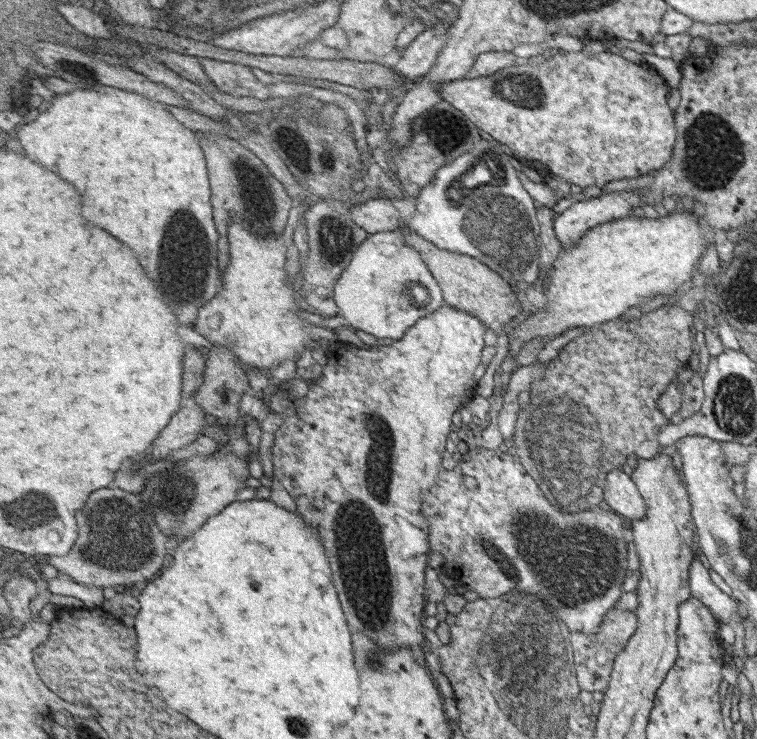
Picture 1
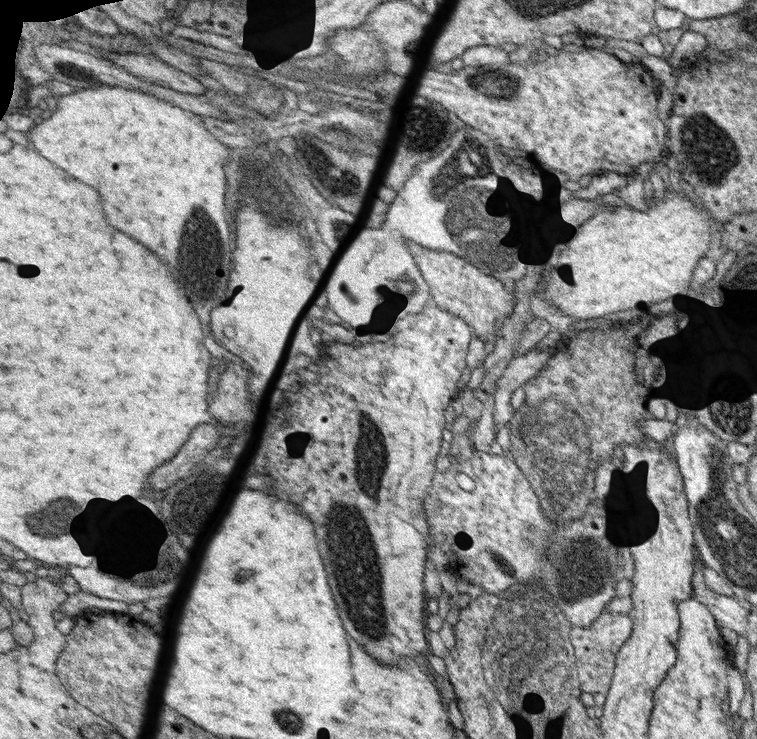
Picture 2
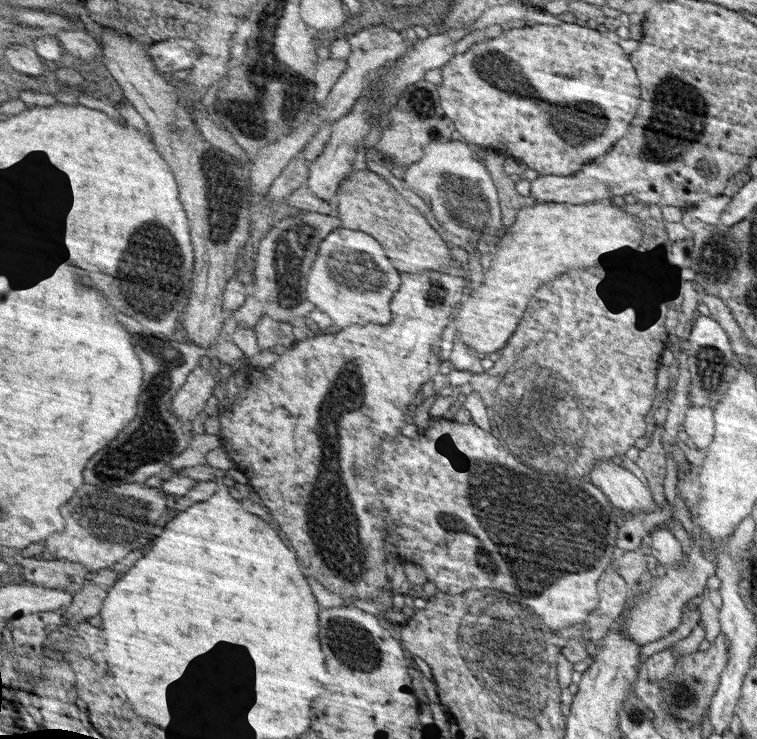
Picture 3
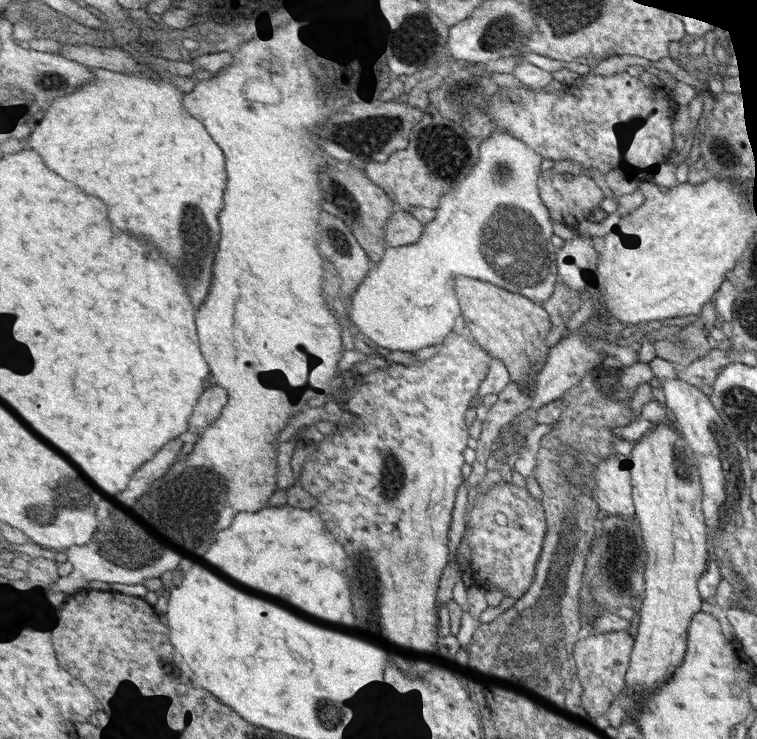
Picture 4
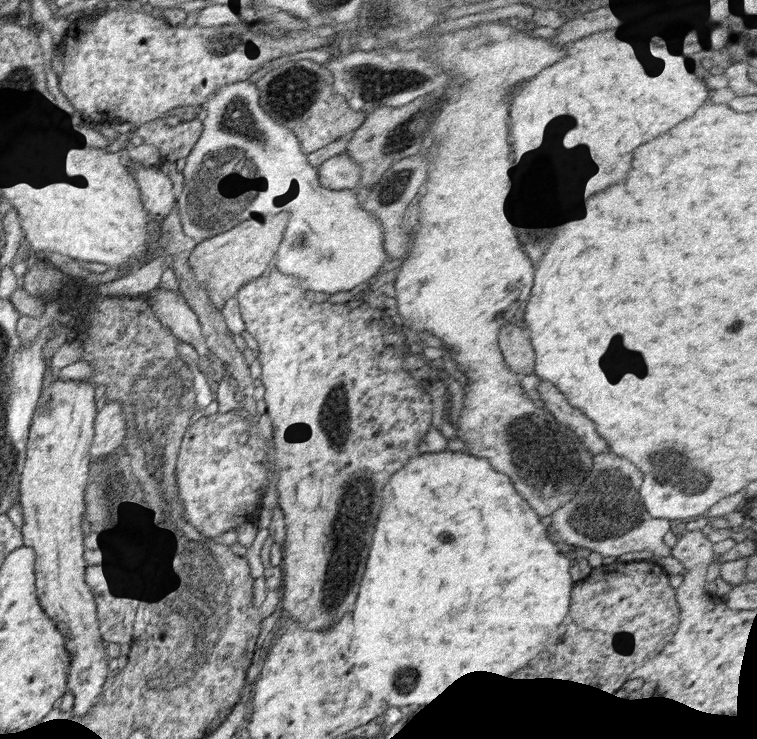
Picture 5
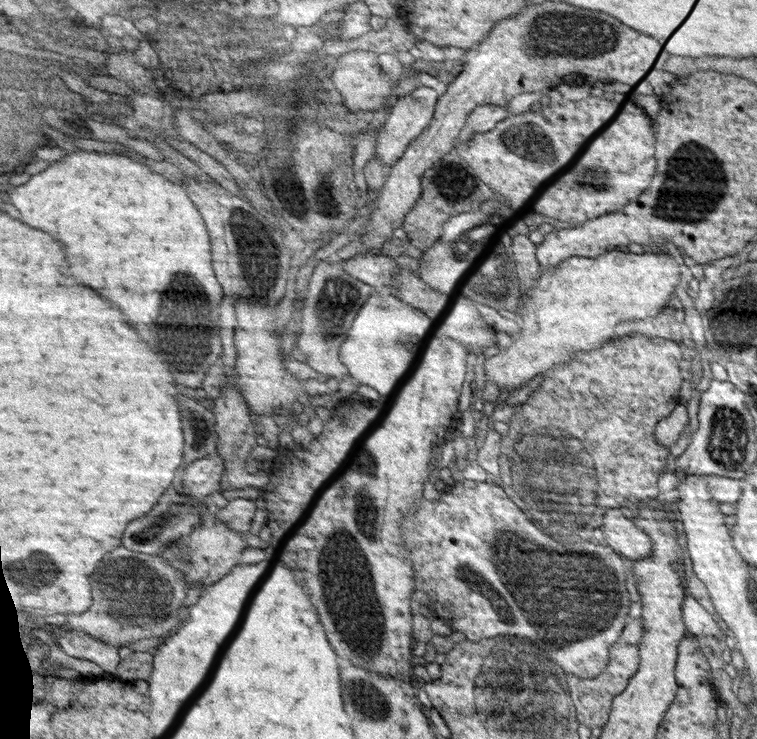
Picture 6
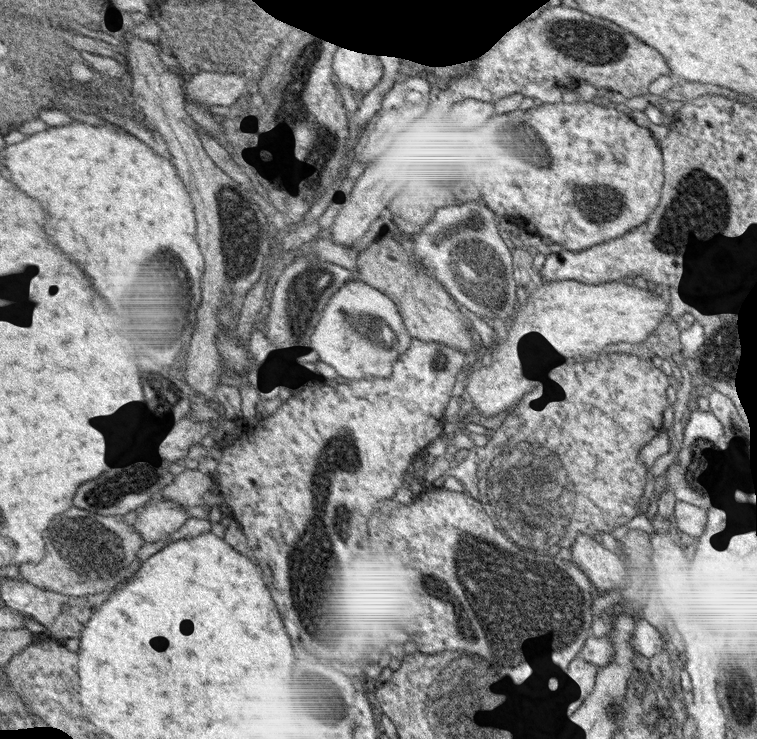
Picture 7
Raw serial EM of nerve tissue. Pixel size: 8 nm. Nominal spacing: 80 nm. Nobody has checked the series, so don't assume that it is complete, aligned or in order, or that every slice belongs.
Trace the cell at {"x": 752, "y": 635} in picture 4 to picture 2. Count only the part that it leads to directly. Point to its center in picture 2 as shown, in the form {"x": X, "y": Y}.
{"x": 733, "y": 615}

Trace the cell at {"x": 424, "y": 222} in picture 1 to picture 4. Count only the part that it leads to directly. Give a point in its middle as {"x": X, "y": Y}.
{"x": 496, "y": 227}

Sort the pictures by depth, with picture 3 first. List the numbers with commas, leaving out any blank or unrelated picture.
3, 7, 6, 1, 2, 5, 4

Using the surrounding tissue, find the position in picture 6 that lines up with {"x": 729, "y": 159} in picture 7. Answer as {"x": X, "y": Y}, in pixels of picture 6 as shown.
{"x": 719, "y": 124}

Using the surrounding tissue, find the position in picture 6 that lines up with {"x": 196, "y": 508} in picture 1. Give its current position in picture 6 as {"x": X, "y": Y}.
{"x": 212, "y": 570}

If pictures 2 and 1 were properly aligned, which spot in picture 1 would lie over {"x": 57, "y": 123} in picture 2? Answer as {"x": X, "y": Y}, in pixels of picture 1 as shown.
{"x": 50, "y": 120}

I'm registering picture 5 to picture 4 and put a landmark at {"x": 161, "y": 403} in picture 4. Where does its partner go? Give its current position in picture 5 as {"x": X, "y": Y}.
{"x": 561, "y": 350}

